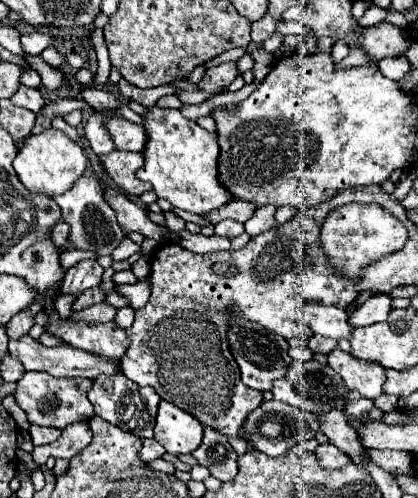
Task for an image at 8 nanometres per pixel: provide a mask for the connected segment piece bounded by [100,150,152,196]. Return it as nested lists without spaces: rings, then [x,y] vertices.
[[[114,150],[110,154],[100,156],[100,162],[106,170],[106,174],[114,180],[114,184],[130,194],[130,196],[140,196],[148,190],[152,190],[150,184],[140,182],[136,178],[136,170],[144,164],[144,156],[140,152],[122,152],[122,150]]]

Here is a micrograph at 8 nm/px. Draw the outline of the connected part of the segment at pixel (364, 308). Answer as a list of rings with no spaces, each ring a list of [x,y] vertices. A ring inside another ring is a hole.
[[[372,296],[368,298],[360,308],[356,308],[350,318],[348,324],[352,328],[360,328],[360,326],[370,326],[376,322],[384,322],[388,318],[390,312],[390,296]]]

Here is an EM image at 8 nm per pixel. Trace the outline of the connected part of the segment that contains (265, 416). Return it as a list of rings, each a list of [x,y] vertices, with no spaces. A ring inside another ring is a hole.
[[[270,400],[270,402],[262,402],[260,408],[256,408],[246,424],[244,424],[244,432],[250,440],[250,446],[254,450],[260,450],[268,456],[282,456],[286,454],[290,448],[298,446],[298,444],[304,444],[306,440],[314,438],[316,432],[320,430],[320,424],[316,422],[316,418],[310,414],[310,412],[304,412],[304,410],[298,410],[290,404],[284,404],[284,402],[276,402],[276,400]]]

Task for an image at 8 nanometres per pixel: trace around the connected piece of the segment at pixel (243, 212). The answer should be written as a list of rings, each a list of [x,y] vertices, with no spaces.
[[[230,200],[228,204],[220,206],[218,210],[212,210],[208,214],[204,214],[204,218],[210,222],[210,224],[218,224],[220,220],[224,218],[232,218],[232,220],[238,220],[238,222],[246,222],[252,214],[254,214],[256,206],[248,204],[248,202],[240,202],[240,200]]]

